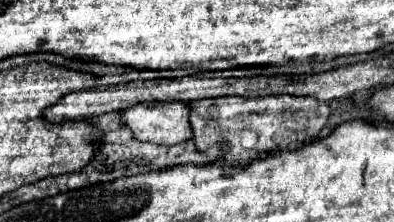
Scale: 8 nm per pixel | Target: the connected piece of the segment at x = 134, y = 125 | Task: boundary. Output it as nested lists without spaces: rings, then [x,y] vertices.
[[[144,102],[144,104],[136,104],[130,106],[128,110],[124,110],[124,124],[130,126],[134,138],[144,140],[144,142],[152,142],[152,144],[164,144],[164,146],[172,146],[172,144],[180,144],[192,138],[192,126],[190,126],[190,104],[188,102]]]

